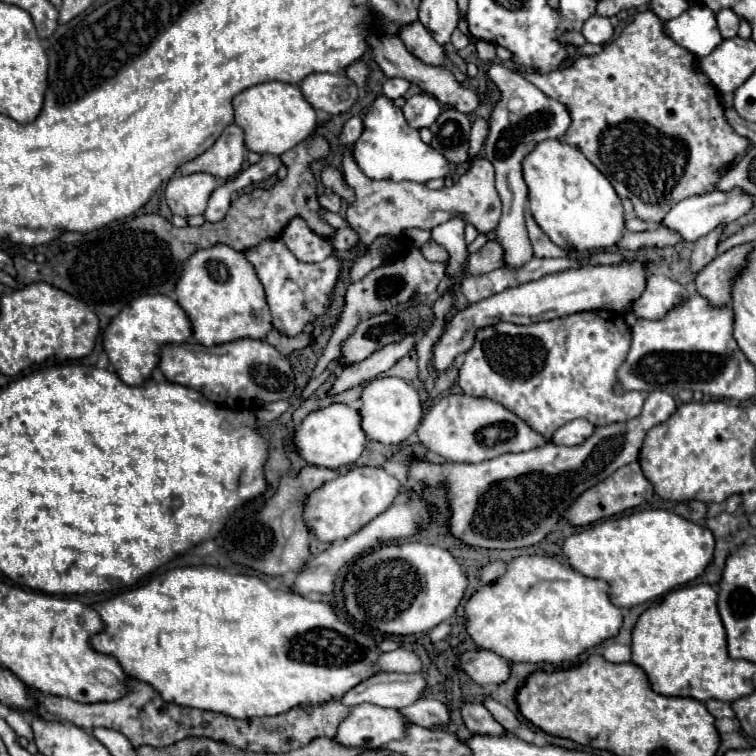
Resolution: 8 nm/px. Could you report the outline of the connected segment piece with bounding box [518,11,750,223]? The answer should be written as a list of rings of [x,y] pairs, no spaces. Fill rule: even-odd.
[[[652,11],[636,13],[632,23],[626,23],[620,35],[606,43],[600,53],[580,57],[568,69],[556,69],[550,73],[518,73],[534,83],[544,95],[568,107],[572,123],[562,141],[578,147],[586,159],[604,173],[616,193],[634,203],[636,215],[646,223],[660,223],[682,199],[704,195],[708,187],[722,177],[716,175],[716,167],[720,167],[720,163],[728,163],[728,159],[738,159],[750,145],[748,139],[736,135],[736,131],[728,127],[718,91],[696,71],[694,55],[664,35],[664,21],[656,19]]]

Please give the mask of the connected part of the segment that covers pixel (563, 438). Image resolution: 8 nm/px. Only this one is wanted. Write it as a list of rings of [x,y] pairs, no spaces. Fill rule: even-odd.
[[[574,419],[566,425],[562,425],[554,435],[552,435],[552,443],[556,445],[580,445],[584,443],[584,439],[588,439],[594,431],[594,425],[586,419]]]

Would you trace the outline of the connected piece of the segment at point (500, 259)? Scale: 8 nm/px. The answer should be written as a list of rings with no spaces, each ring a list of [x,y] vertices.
[[[490,239],[480,251],[468,257],[468,273],[480,275],[504,267],[504,249],[496,239]]]

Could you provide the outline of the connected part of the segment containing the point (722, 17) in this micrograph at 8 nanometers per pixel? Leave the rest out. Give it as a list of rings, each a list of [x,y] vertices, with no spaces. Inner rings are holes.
[[[722,9],[720,13],[716,13],[716,21],[718,21],[718,29],[722,33],[724,39],[730,39],[730,37],[736,37],[736,31],[738,31],[738,25],[740,25],[740,19],[734,11],[728,11],[728,9]]]

